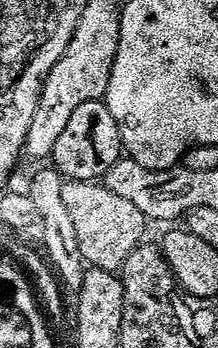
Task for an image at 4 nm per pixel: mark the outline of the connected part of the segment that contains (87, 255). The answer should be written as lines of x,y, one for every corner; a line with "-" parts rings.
64,180
62,198
77,235
84,262
96,269
122,270
129,251
133,251
144,240
143,224
145,218
125,195
109,191
109,187
99,181

